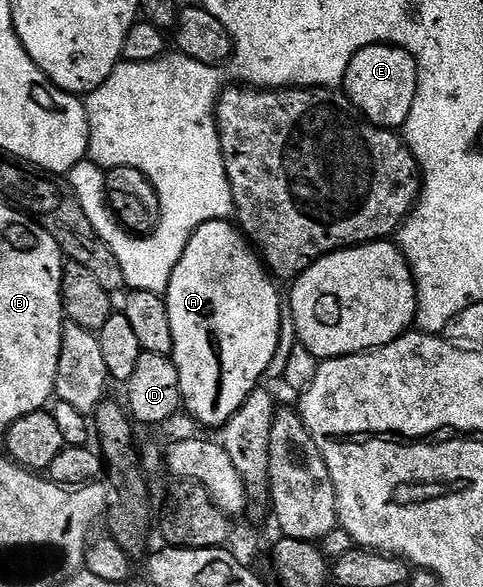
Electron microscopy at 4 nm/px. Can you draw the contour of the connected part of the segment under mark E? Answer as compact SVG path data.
M392 44L366 46L354 54L350 66L344 75L342 91L350 98L352 105L362 113L376 128L403 129L406 118L410 118L410 106L414 106L414 94L418 90L418 72L416 60L405 48L395 48Z

